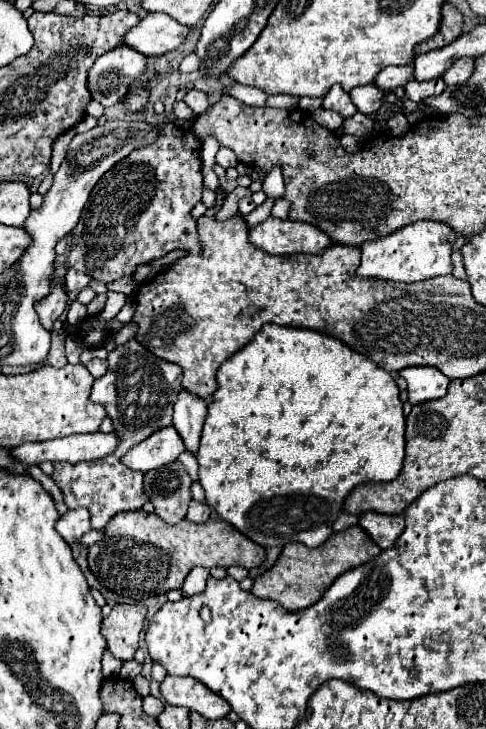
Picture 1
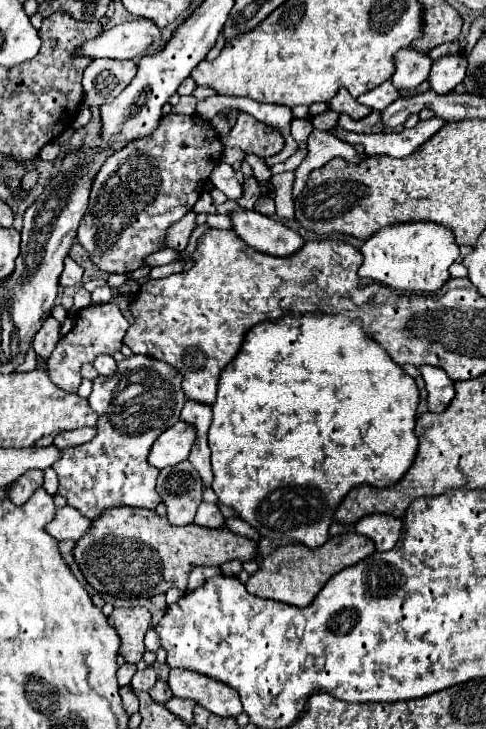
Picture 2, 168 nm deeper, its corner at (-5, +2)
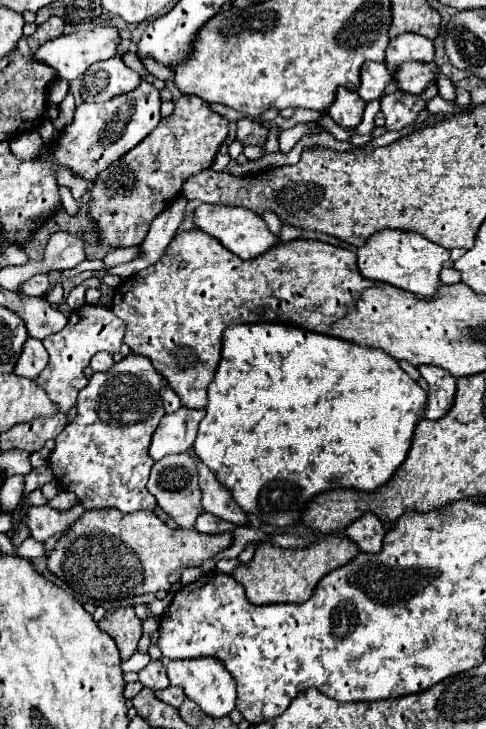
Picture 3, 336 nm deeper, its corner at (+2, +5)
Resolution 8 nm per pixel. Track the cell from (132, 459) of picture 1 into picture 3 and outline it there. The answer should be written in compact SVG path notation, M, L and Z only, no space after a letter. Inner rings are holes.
M181 407L179 411L165 415L163 421L159 423L157 431L153 433L149 457L153 461L159 461L173 453L185 453L193 445L193 441L197 437L199 421L203 417L205 417L203 409L195 411L195 409L187 409L187 407Z

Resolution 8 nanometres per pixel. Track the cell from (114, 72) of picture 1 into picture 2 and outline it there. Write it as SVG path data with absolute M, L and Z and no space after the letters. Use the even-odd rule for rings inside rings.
M92 60L84 72L82 86L88 106L102 106L114 100L136 76L132 60Z

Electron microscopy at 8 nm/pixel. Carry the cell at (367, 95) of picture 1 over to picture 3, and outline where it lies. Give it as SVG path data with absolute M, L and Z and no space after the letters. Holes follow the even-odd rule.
M367 63L361 69L361 87L357 93L363 101L379 99L391 79L393 77L387 73L383 63Z

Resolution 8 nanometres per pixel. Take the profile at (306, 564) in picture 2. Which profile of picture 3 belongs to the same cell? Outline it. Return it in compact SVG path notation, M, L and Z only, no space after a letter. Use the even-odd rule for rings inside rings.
M325 535L303 549L281 549L271 543L261 543L247 565L239 565L231 575L245 587L251 603L305 603L315 585L333 569L349 563L359 553L359 547L345 535Z

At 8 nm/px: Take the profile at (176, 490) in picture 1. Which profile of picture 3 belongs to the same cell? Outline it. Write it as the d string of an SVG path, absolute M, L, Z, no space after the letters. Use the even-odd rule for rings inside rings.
M187 453L163 457L161 461L155 461L151 469L151 477L147 483L147 489L151 495L155 495L157 505L181 527L191 529L195 523L195 517L201 511L201 497L199 497L199 485L197 485L197 469L195 461Z

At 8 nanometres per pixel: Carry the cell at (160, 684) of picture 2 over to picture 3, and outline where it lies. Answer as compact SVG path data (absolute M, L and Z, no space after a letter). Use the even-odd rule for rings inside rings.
M151 661L143 671L139 671L139 681L153 691L169 687L169 679L161 661Z

